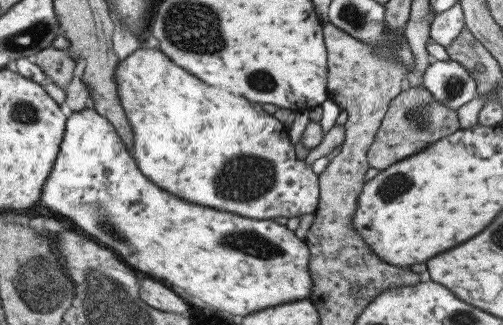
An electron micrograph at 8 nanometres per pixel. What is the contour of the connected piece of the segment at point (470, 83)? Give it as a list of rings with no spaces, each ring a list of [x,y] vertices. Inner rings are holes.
[[[432,60],[423,74],[423,87],[444,106],[458,109],[479,96],[476,80],[455,60]]]

